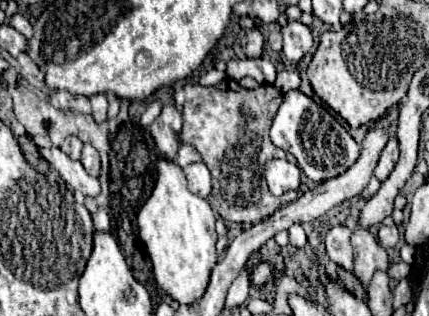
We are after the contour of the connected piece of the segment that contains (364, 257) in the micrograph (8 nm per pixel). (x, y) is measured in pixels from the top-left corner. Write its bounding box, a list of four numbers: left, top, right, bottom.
[351,227,389,287]

